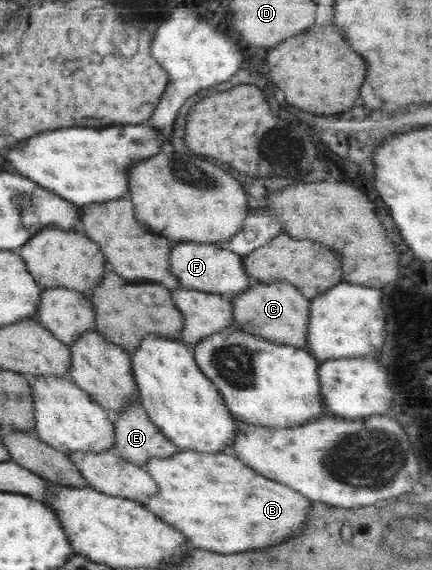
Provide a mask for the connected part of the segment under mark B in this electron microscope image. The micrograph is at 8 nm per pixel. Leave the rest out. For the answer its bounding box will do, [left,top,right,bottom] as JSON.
[138,449,310,554]

